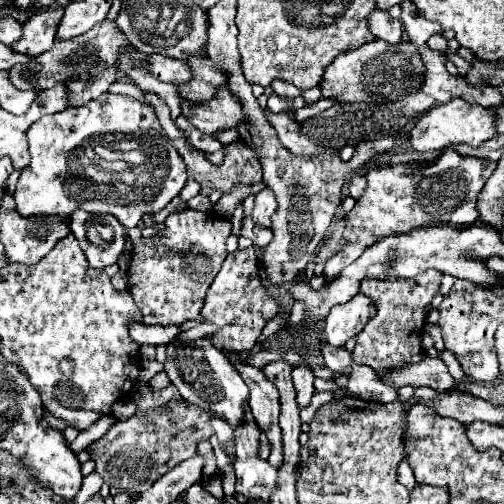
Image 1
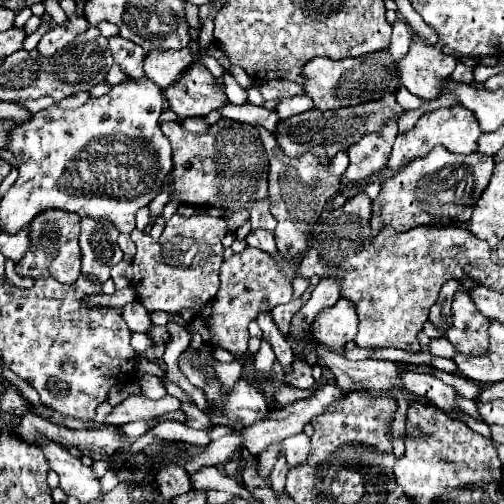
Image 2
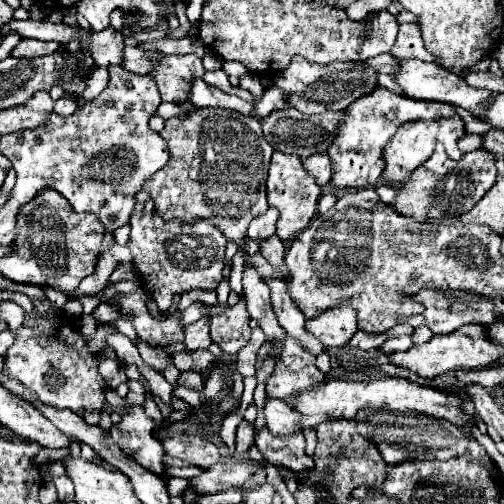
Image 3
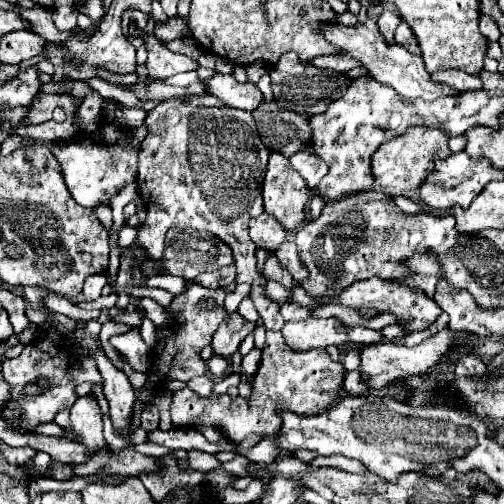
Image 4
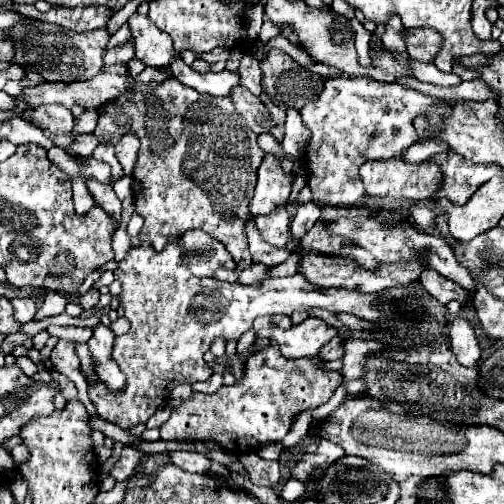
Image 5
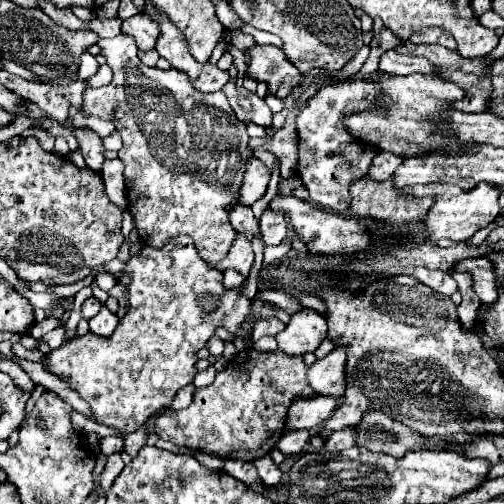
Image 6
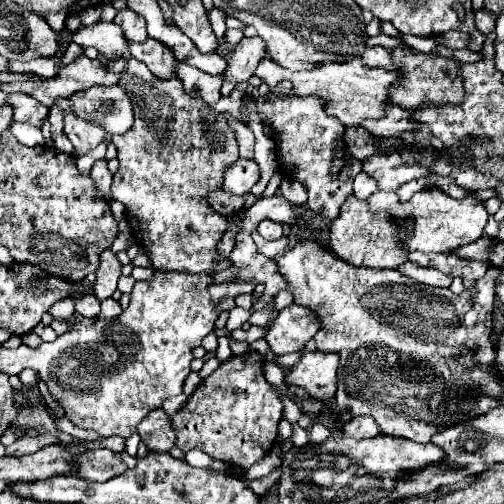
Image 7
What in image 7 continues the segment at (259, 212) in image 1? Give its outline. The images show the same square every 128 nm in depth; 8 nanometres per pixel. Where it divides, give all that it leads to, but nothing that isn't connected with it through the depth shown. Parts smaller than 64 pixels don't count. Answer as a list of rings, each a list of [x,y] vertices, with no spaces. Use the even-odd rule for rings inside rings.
[[[262,220],[262,222],[258,224],[258,232],[260,232],[260,236],[266,238],[266,240],[278,240],[278,238],[282,238],[282,234],[284,234],[282,224],[276,224],[276,222],[272,222],[272,220]]]

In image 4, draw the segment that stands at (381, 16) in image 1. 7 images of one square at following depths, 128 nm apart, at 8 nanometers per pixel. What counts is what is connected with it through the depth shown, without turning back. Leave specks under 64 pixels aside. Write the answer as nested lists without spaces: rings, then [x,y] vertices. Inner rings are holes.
[[[402,22],[398,28],[396,28],[394,42],[396,42],[396,44],[400,44],[400,46],[404,46],[404,48],[406,48],[408,52],[412,52],[412,54],[420,54],[418,40],[416,40],[416,36],[414,36],[412,28],[410,28],[408,24],[404,24],[404,22]]]

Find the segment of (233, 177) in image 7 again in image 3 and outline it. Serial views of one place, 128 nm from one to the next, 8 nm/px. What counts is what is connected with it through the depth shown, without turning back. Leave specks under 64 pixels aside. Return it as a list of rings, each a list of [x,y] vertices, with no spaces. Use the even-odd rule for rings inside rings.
[[[280,150],[272,154],[272,164],[270,164],[270,174],[268,174],[268,204],[280,210],[280,220],[278,220],[278,230],[276,230],[280,240],[292,240],[298,232],[302,232],[310,224],[320,196],[322,196],[322,188],[304,170],[300,156],[284,154]]]

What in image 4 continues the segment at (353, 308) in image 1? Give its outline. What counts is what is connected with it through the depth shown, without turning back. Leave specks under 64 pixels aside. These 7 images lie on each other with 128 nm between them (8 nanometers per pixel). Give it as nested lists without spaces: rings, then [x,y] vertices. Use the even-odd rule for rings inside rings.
[[[308,318],[298,322],[286,322],[282,328],[282,336],[290,344],[290,348],[296,350],[342,346],[348,342],[346,324],[336,318]]]

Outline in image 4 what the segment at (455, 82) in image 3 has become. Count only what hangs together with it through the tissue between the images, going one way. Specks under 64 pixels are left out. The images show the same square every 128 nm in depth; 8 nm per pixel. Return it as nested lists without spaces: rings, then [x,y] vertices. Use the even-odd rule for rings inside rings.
[[[366,18],[364,24],[358,22],[352,28],[346,28],[342,24],[338,24],[338,26],[330,26],[328,24],[328,28],[324,28],[324,36],[328,36],[328,40],[332,44],[336,44],[338,48],[342,48],[346,54],[362,60],[364,68],[368,68],[372,72],[374,80],[378,80],[378,82],[382,82],[386,86],[392,86],[400,96],[404,96],[408,100],[422,98],[426,102],[432,102],[432,100],[436,100],[440,96],[460,94],[456,88],[432,80],[430,74],[424,68],[422,56],[414,56],[406,48],[400,48],[400,46],[388,46],[388,44],[384,44],[384,38],[380,36],[380,32],[376,28],[376,22],[370,20],[370,18]]]

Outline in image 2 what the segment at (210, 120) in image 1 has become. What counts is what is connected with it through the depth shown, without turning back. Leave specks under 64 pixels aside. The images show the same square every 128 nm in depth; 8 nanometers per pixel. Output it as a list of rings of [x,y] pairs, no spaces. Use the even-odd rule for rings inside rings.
[[[196,62],[174,86],[166,88],[166,98],[170,102],[170,110],[180,118],[206,118],[210,112],[228,104],[226,94],[202,62]]]

